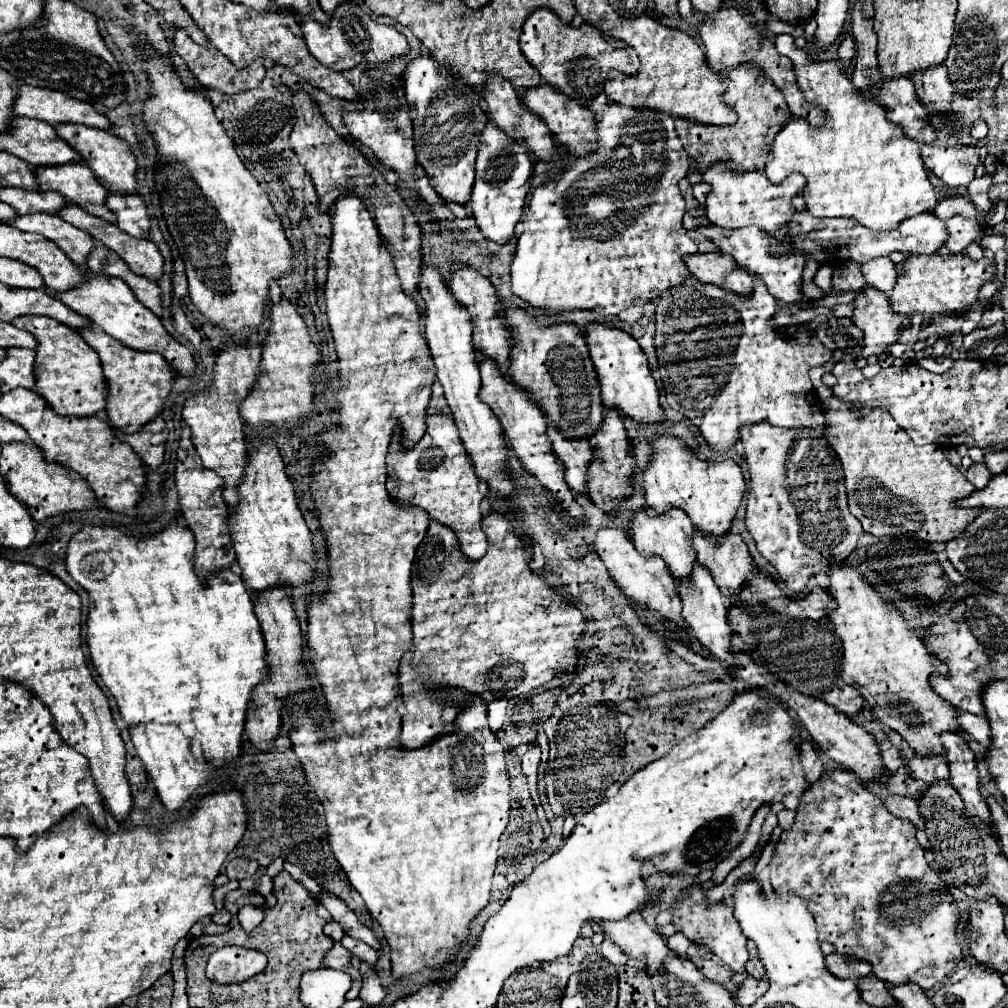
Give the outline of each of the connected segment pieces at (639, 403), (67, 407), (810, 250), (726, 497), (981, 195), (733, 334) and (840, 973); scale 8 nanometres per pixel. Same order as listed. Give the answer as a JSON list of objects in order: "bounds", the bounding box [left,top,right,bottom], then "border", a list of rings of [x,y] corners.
[{"bounds":[586,325,664,423],"border":[[[588,325],[586,343],[590,349],[590,359],[596,367],[602,401],[608,409],[622,411],[624,417],[634,419],[636,423],[660,423],[664,421],[664,411],[660,407],[660,393],[656,379],[648,367],[648,359],[640,349],[638,341],[622,329],[614,329],[610,325]]]},{"bounds":[12,315,106,415],"border":[[[22,315],[12,319],[12,325],[32,333],[38,341],[36,347],[36,393],[40,393],[48,405],[60,415],[100,415],[106,405],[106,381],[102,375],[102,365],[92,347],[80,337],[80,333],[52,317]]]},{"bounds":[784,211,948,267],"border":[[[802,211],[794,213],[792,223],[788,225],[788,237],[784,241],[794,245],[794,249],[802,251],[806,257],[820,259],[822,265],[838,267],[842,265],[842,261],[856,261],[862,265],[874,257],[890,255],[894,251],[930,255],[942,249],[946,239],[948,239],[946,223],[930,213],[920,213],[916,217],[910,217],[908,221],[902,221],[900,227],[894,231],[878,233],[852,219],[816,219],[808,211]]]},{"bounds":[644,437,746,537],"border":[[[656,437],[652,441],[656,449],[648,469],[644,471],[646,503],[656,509],[658,515],[678,507],[682,509],[696,529],[710,537],[724,537],[732,529],[732,521],[742,503],[746,483],[740,467],[732,459],[724,461],[700,461],[680,439]]]},{"bounds":[968,175,992,213],"border":[[[984,175],[984,177],[976,177],[970,185],[968,185],[968,199],[976,205],[978,211],[986,213],[988,211],[988,189],[992,185],[992,177]]]},{"bounds":[656,277,832,453],"border":[[[754,277],[752,297],[740,297],[728,293],[716,285],[696,283],[678,285],[672,293],[664,293],[656,307],[656,355],[660,363],[660,377],[666,393],[666,401],[672,409],[690,419],[702,433],[708,447],[722,453],[734,447],[740,439],[740,427],[760,421],[768,421],[774,427],[784,429],[824,429],[824,415],[820,401],[816,401],[808,371],[816,365],[824,365],[832,353],[822,343],[796,345],[770,325],[772,315],[780,309],[780,303],[768,293],[760,277]]]},{"bounds":[826,953,872,979],"border":[[[832,953],[826,957],[826,967],[838,979],[862,979],[872,973],[872,967],[866,961],[864,963],[850,961],[848,957],[838,953]]]}]

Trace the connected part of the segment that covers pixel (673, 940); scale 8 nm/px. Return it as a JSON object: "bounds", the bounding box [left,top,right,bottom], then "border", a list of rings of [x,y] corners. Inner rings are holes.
{"bounds":[668,935,690,957],"border":[[[672,935],[672,937],[668,939],[668,947],[670,947],[678,957],[686,957],[686,951],[688,951],[688,947],[690,947],[690,941],[688,941],[686,937],[676,937],[676,935]]]}

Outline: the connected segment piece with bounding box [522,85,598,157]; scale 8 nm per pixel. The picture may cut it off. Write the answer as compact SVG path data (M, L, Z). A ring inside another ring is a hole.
M538 85L536 89L530 89L524 93L522 97L524 105L538 115L548 129L556 135L556 139L560 141L560 145L564 145L568 149L568 153L572 153L574 157L586 157L590 153L596 153L598 145L596 145L596 113L590 111L586 105L580 105L578 101L570 99L564 93L558 93L558 89L552 89L550 85Z

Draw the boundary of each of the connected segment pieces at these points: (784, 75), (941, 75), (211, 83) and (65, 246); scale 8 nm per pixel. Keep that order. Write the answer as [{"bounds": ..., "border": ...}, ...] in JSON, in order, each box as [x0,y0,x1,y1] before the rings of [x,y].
[{"bounds":[700,5,796,91],"border":[[[722,5],[722,9],[716,13],[716,19],[708,19],[700,27],[700,39],[706,47],[708,65],[716,73],[726,73],[728,69],[732,69],[736,65],[752,63],[760,73],[764,73],[782,91],[786,87],[786,83],[796,81],[794,71],[792,71],[792,61],[788,57],[782,57],[776,51],[772,39],[766,37],[766,35],[760,35],[760,31],[762,31],[762,27],[752,25],[748,13],[744,13],[742,9],[736,9],[736,7]]]},{"bounds":[912,65,954,113],"border":[[[942,65],[940,69],[930,69],[928,73],[914,73],[912,81],[916,85],[920,103],[926,105],[930,113],[948,113],[950,111],[954,87],[948,81],[946,65]]]},{"bounds":[174,29,266,95],"border":[[[176,29],[176,37],[174,37],[174,49],[176,53],[184,59],[184,63],[188,65],[188,69],[194,73],[194,77],[198,79],[198,83],[206,89],[216,89],[220,93],[226,93],[226,95],[234,95],[234,93],[242,93],[242,91],[248,91],[248,89],[256,89],[264,75],[266,75],[266,69],[264,69],[264,61],[262,59],[256,59],[248,69],[242,69],[238,71],[230,61],[228,57],[224,57],[216,47],[208,49],[208,47],[202,47],[202,45],[196,45],[188,33],[184,29]]]},{"bounds":[6,213,92,265],"border":[[[32,213],[32,215],[16,215],[14,219],[6,221],[12,227],[18,227],[20,231],[28,233],[40,233],[46,239],[54,241],[66,257],[76,265],[86,265],[88,253],[92,249],[92,237],[74,225],[64,223],[58,215],[50,213]]]}]

